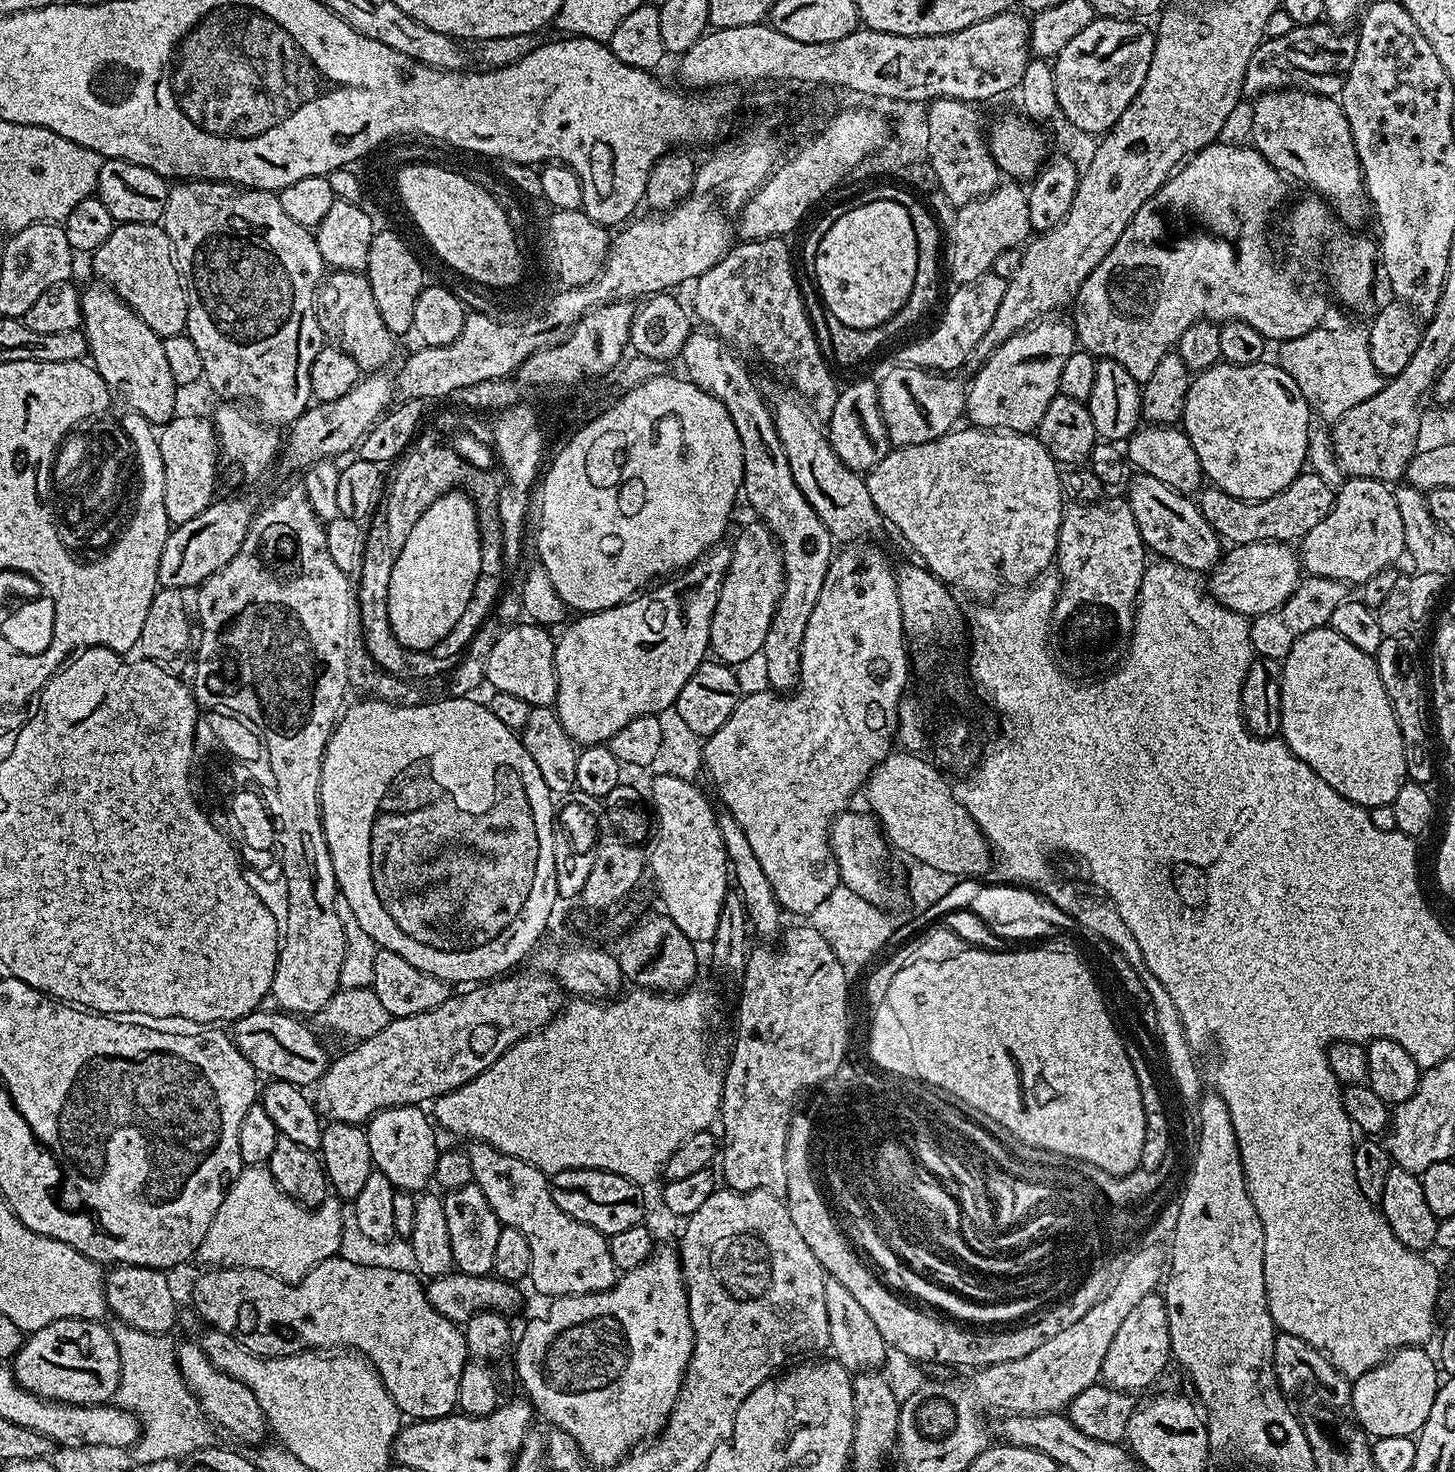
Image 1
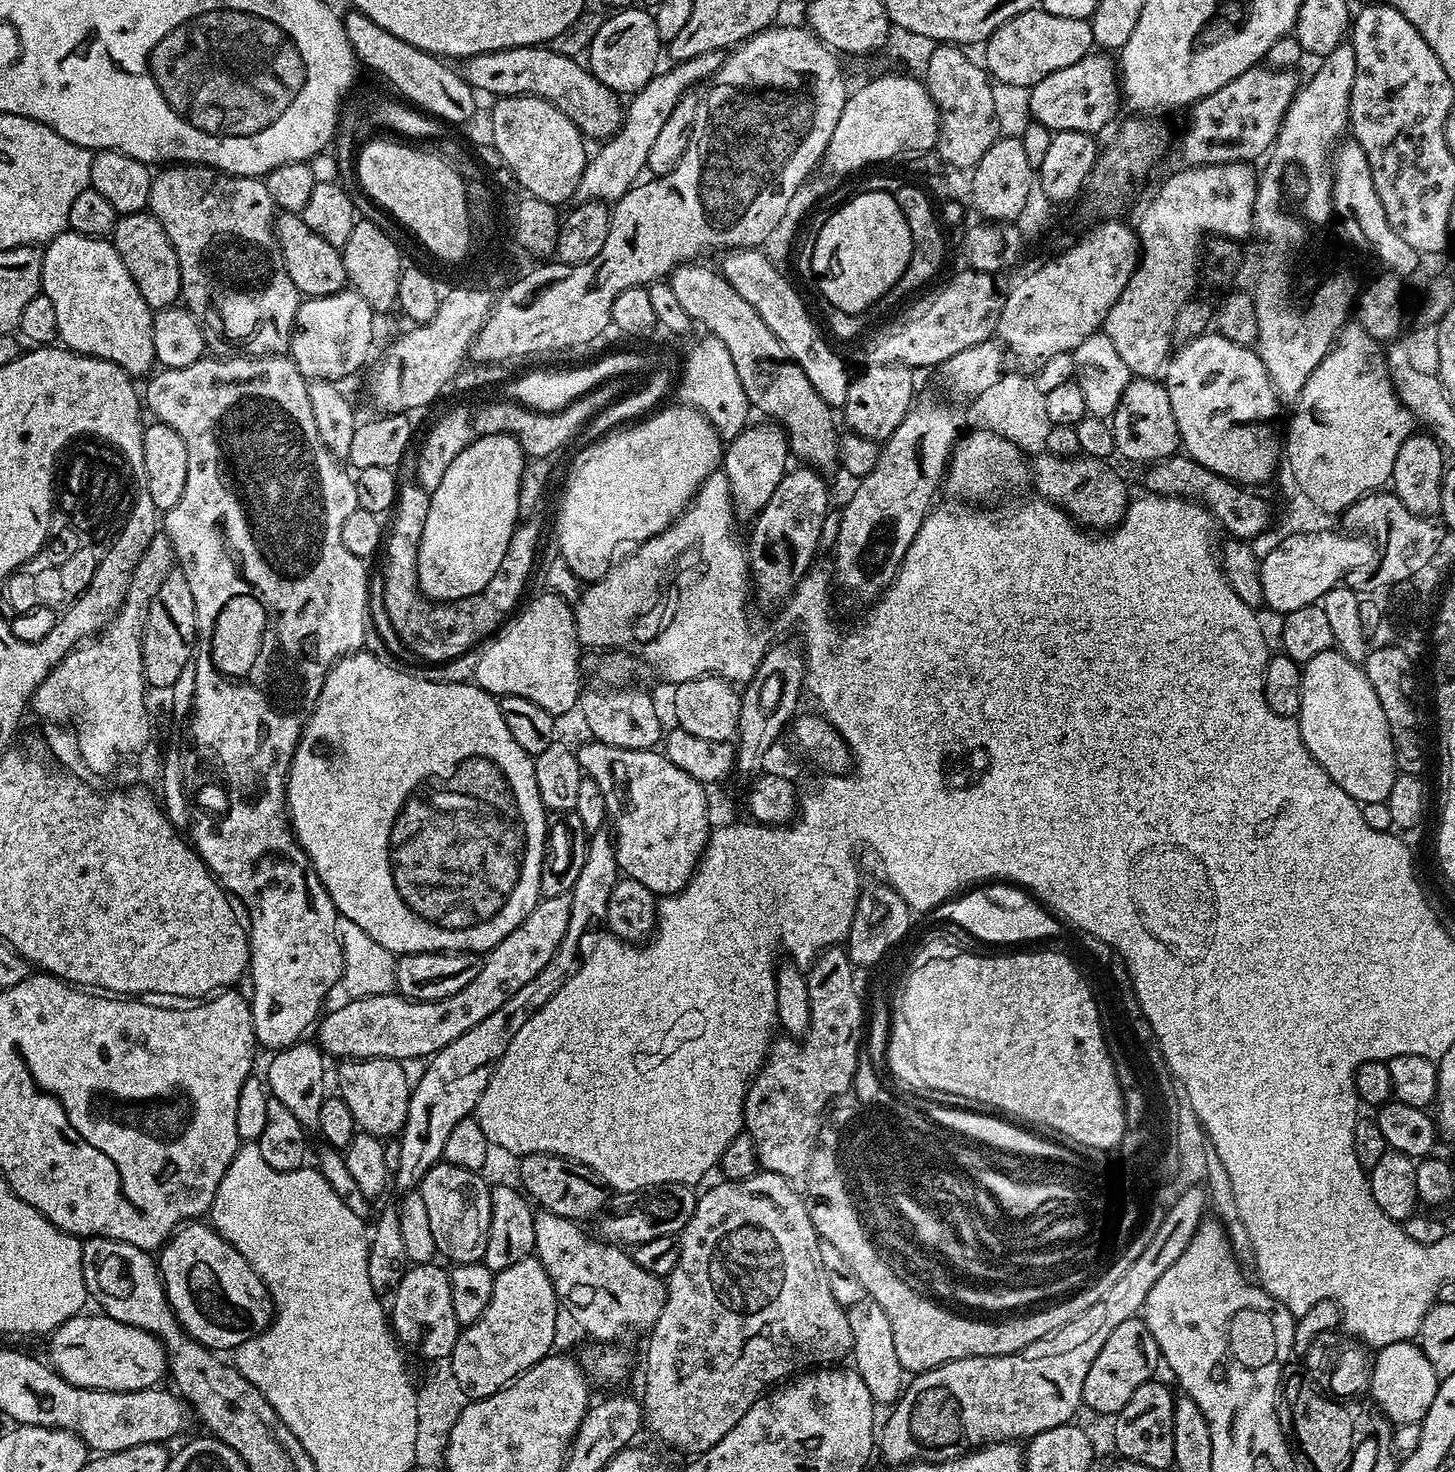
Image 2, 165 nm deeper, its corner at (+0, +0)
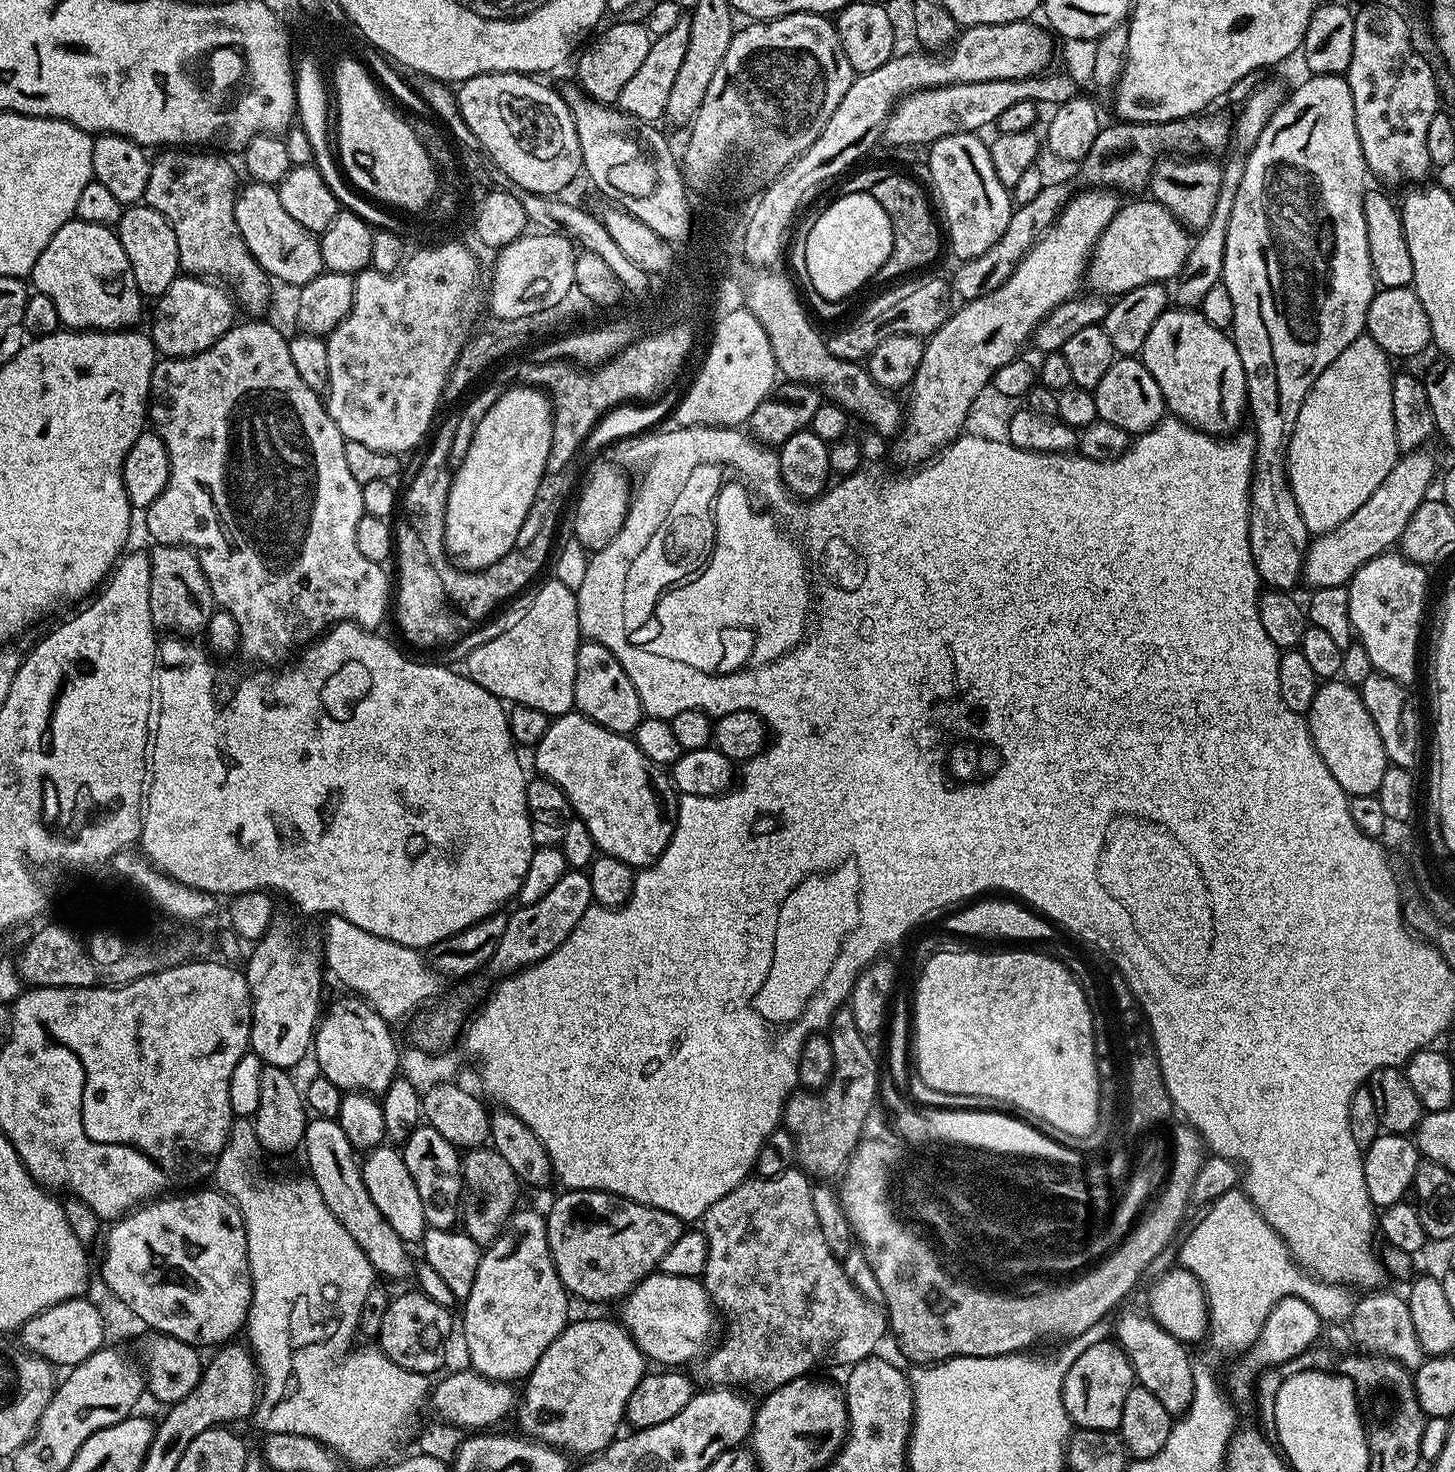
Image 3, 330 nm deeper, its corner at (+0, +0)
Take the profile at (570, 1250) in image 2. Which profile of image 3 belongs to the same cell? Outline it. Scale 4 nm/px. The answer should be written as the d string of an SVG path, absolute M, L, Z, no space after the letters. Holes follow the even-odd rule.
M651 1272L626 1293L618 1307L618 1323L632 1335L638 1350L642 1350L649 1361L657 1360L660 1366L684 1366L680 1364L699 1361L718 1336L718 1313L703 1283L694 1276Z

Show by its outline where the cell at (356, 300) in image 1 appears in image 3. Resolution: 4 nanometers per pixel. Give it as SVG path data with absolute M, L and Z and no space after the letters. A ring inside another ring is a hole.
M248 182L237 191L234 202L234 222L238 222L238 230L242 234L242 242L250 250L250 254L262 266L273 281L306 285L318 278L325 271L322 262L322 250L317 233L306 230L286 210L282 210L282 200L278 198L276 188L270 184Z

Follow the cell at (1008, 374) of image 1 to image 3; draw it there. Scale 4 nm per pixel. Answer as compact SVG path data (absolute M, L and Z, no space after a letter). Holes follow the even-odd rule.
M1132 198L1129 202L1121 203L1119 211L1116 212L1116 216L1110 222L1110 226L1106 226L1106 230L1098 238L1095 248L1092 249L1092 259L1089 263L1088 270L1086 273L1086 284L1093 293L1099 294L1105 298L1119 298L1124 295L1124 293L1134 290L1138 286L1146 286L1147 284L1158 284L1161 282L1169 282L1168 280L1175 281L1177 277L1183 273L1184 263L1188 257L1188 250L1190 247L1190 232L1180 221L1175 220L1170 214L1170 210L1166 210L1159 204L1156 200L1151 198L1145 198L1145 200L1136 200L1140 198Z

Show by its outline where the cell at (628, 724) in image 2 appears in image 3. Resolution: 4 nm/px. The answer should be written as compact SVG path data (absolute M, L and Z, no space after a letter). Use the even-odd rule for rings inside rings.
M597 640L581 643L578 650L574 674L574 708L598 726L621 734L635 733L640 721L645 719L644 707L638 698L638 690L634 690L634 682L630 682L626 670L622 670L612 651Z

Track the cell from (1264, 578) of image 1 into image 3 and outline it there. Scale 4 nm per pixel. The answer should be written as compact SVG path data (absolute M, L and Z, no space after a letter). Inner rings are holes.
M1413 450L1403 453L1396 464L1382 478L1382 486L1354 510L1346 522L1342 522L1334 530L1321 532L1308 545L1308 553L1304 555L1303 583L1309 584L1309 589L1315 590L1326 586L1347 585L1352 575L1366 562L1375 556L1389 551L1399 545L1402 534L1414 518L1414 510L1429 495L1428 487L1436 476L1436 460L1428 450Z

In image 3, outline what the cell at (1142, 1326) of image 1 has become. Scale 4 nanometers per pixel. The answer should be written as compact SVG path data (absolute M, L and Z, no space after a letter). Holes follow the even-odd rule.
M1107 1339L1086 1346L1064 1376L1064 1405L1073 1425L1080 1430L1117 1431L1122 1422L1126 1394L1130 1394L1135 1380L1136 1372L1119 1344Z

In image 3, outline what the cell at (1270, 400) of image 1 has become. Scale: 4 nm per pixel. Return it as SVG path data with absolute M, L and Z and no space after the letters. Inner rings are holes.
M1179 306L1165 310L1158 322L1150 326L1150 334L1146 334L1142 359L1154 382L1158 382L1158 390L1162 390L1165 409L1175 419L1183 420L1197 432L1206 432L1209 436L1217 438L1227 437L1227 432L1234 431L1243 420L1245 423L1248 408L1248 376L1242 370L1242 358L1238 358L1236 341L1225 329L1210 326L1210 322L1206 322L1199 310Z

